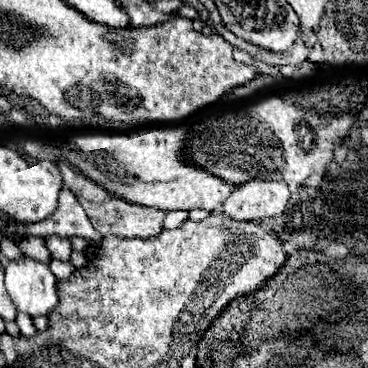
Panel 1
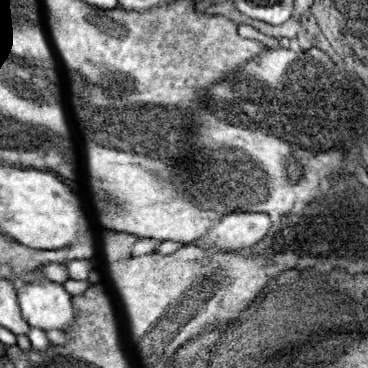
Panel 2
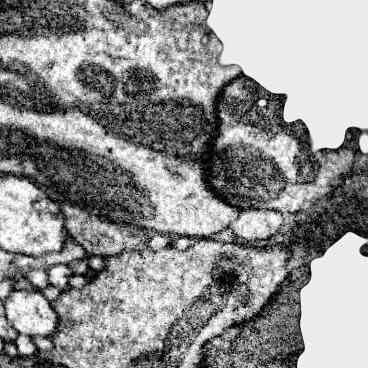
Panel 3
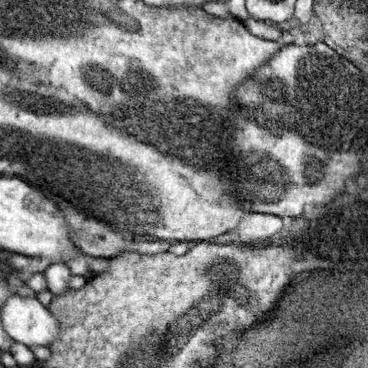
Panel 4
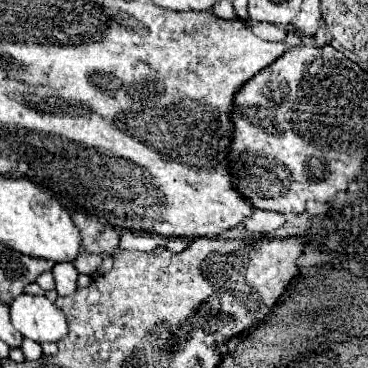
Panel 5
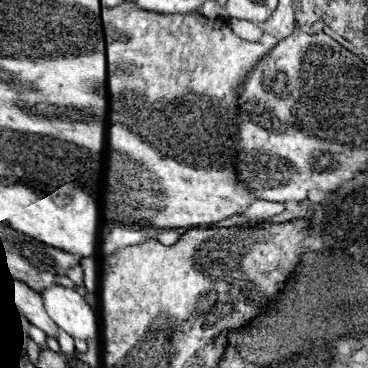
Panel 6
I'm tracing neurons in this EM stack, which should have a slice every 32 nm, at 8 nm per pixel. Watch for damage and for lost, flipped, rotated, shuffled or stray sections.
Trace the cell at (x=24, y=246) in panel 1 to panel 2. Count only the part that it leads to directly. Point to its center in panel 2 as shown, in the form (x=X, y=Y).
(x=55, y=273)

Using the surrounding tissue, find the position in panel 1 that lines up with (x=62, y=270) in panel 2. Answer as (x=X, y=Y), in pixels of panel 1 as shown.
(x=46, y=248)

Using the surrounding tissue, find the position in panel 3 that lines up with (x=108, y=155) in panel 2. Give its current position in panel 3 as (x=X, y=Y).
(x=129, y=149)

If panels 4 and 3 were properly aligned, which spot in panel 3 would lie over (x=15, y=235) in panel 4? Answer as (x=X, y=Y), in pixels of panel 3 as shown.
(x=21, y=237)

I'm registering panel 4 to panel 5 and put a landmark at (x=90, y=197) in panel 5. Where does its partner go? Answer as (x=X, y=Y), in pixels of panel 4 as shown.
(x=88, y=198)

